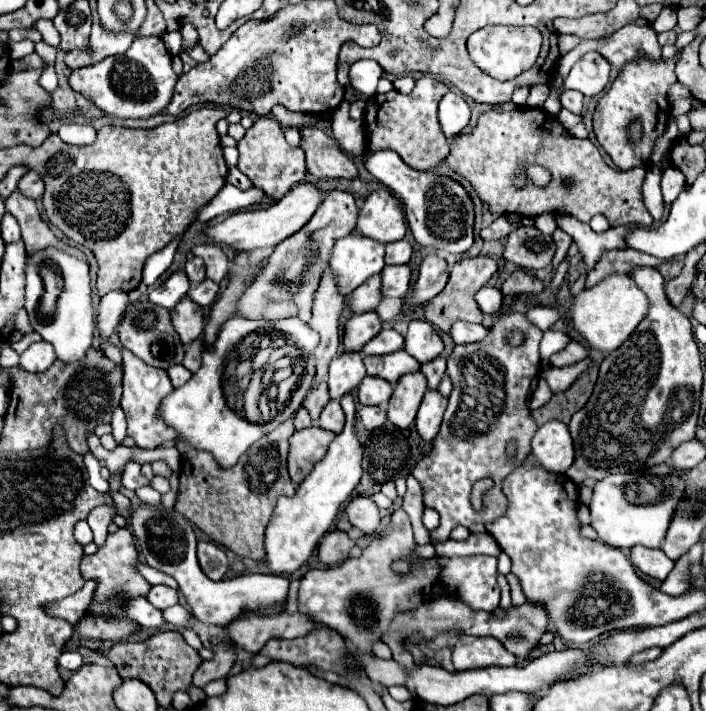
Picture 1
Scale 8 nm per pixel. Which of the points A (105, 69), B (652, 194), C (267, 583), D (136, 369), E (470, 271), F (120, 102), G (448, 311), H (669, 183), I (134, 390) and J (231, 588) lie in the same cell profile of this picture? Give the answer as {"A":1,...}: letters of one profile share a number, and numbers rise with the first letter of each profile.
{"A":1,"B":2,"C":3,"D":4,"E":5,"F":1,"G":5,"H":6,"I":4,"J":3}

